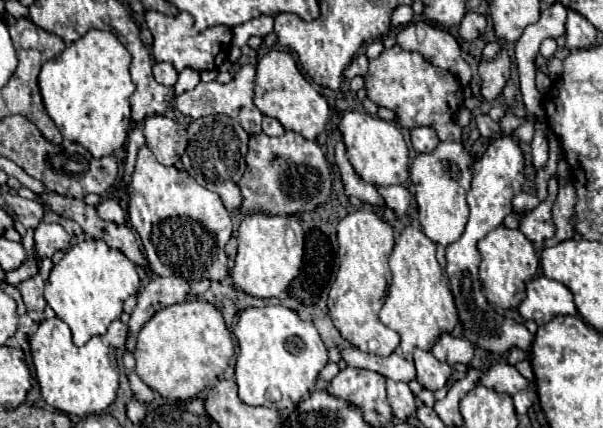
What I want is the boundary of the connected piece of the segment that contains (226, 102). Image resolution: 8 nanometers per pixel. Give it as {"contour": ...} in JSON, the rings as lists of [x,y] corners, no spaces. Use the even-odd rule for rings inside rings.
{"contour":[[[243,63],[239,67],[239,71],[235,73],[235,77],[221,85],[217,81],[211,81],[211,83],[199,83],[195,89],[191,91],[185,91],[181,93],[179,97],[175,97],[175,103],[177,103],[177,109],[187,115],[187,117],[193,117],[193,119],[199,119],[199,117],[207,117],[207,115],[215,115],[215,113],[223,113],[223,115],[229,115],[229,117],[235,117],[243,129],[253,135],[253,133],[259,133],[261,131],[261,111],[253,105],[253,79],[255,79],[255,65],[251,63]]]}

